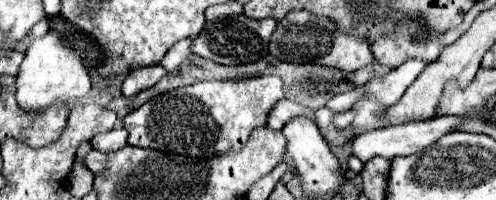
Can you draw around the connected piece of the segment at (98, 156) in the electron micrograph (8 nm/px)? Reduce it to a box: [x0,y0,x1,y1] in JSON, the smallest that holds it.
[85,149,106,174]

